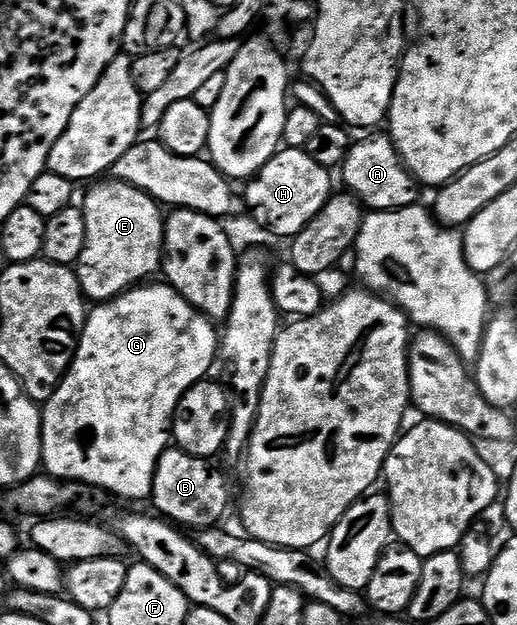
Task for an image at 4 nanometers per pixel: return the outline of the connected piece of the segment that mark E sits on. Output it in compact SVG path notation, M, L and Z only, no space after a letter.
M104 181L96 184L101 186L93 185L93 190L82 201L86 248L82 248L82 256L74 267L85 299L96 304L109 302L111 298L155 279L152 277L159 275L164 265L165 215L160 214L161 204L130 183Z

